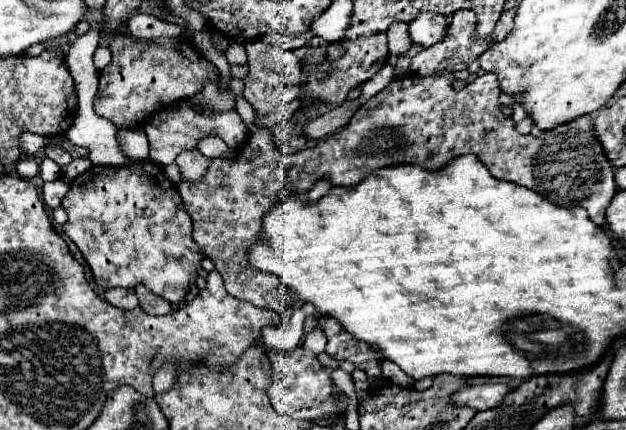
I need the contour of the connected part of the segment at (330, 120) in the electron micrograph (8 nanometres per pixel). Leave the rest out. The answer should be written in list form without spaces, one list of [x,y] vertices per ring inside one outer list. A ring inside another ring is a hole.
[[[348,99],[340,107],[336,107],[332,111],[324,113],[322,117],[310,121],[304,127],[304,135],[310,137],[310,139],[322,139],[322,137],[334,133],[338,127],[342,127],[342,125],[346,125],[350,121],[350,117],[358,109],[358,103],[360,103],[360,99]]]

